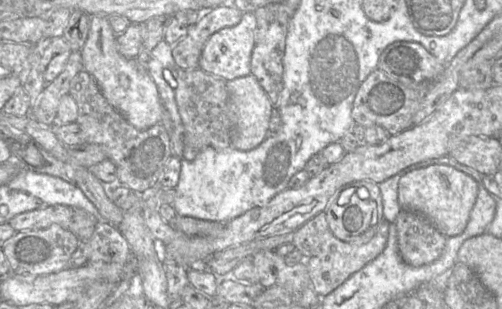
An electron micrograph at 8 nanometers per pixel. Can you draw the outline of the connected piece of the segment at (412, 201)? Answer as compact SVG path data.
M431 165L413 170L398 183L398 202L402 210L417 212L446 237L463 233L478 194L478 183L471 176L447 165Z

